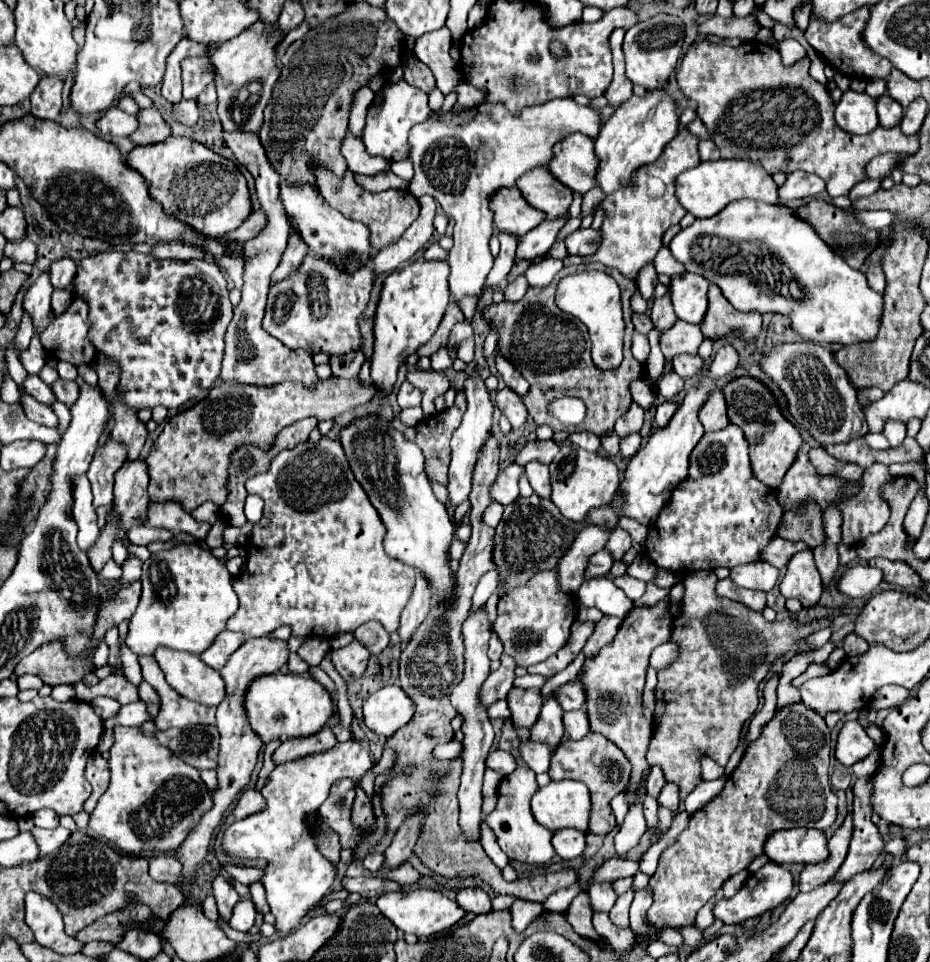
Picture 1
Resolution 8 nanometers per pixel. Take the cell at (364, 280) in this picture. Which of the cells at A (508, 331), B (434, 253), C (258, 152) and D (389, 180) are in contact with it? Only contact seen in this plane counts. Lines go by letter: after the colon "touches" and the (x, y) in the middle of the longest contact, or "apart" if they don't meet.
A: apart
B: apart
C: touches (276, 337)
D: apart

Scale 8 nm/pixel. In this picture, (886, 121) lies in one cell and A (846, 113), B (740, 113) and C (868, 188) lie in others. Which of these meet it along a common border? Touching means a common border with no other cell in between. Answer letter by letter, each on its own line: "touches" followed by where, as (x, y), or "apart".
A: touches (877, 112)
B: touches (888, 127)
C: apart

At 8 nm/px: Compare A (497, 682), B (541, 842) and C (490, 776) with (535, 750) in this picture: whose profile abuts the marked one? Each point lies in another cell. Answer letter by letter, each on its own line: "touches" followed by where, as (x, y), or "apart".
A: apart
B: touches (531, 769)
C: apart

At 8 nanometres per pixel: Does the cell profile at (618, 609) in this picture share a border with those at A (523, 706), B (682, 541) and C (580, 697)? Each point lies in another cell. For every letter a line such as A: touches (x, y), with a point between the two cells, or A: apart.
A: apart
B: apart
C: apart

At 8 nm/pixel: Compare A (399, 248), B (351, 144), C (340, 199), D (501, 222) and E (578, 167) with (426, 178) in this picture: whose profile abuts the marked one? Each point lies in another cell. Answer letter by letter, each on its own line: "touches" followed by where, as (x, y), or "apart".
A: touches (431, 195)
B: apart
C: touches (412, 193)
D: touches (488, 203)
E: touches (566, 137)

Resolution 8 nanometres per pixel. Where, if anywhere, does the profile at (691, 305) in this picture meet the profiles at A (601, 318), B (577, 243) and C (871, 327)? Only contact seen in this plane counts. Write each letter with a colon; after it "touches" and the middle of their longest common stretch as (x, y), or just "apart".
A: apart
B: apart
C: touches (699, 275)

